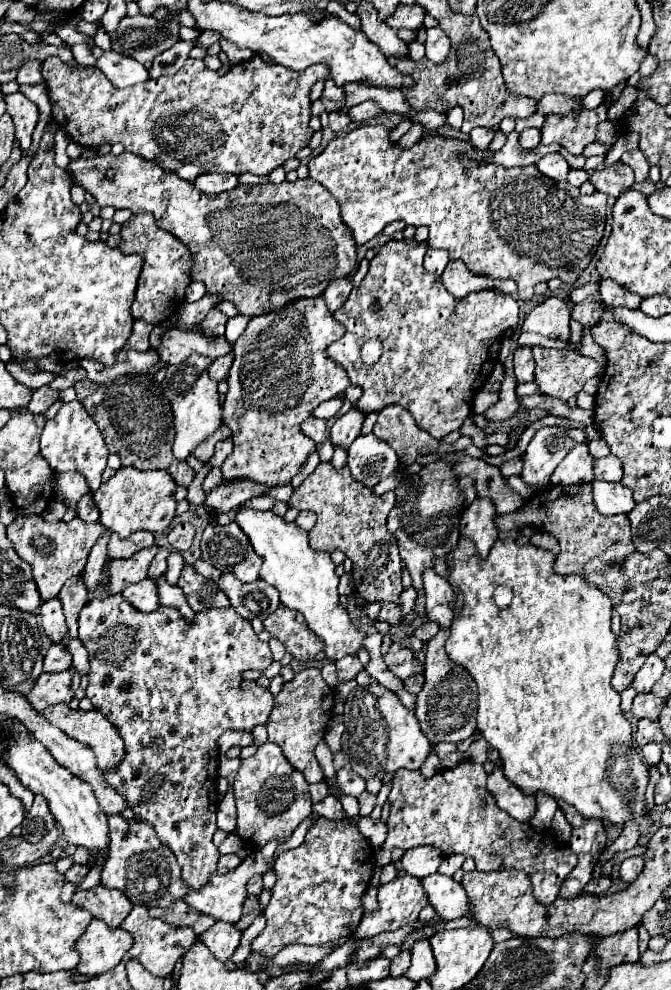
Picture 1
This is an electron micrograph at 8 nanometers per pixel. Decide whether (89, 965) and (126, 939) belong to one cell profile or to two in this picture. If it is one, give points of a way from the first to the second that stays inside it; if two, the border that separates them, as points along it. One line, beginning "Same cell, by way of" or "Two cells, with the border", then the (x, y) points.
Same cell, by way of (98, 963), (108, 953)

